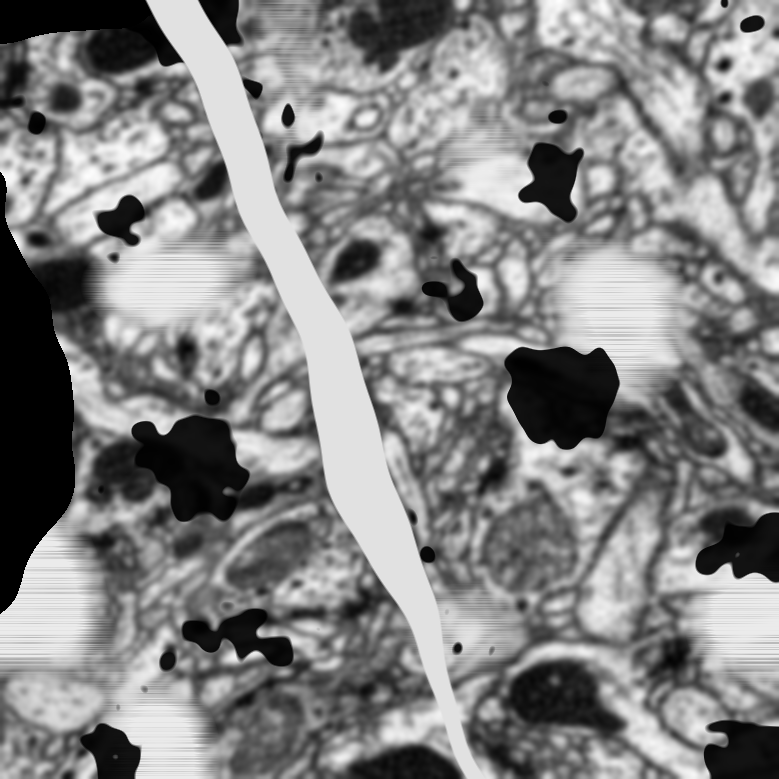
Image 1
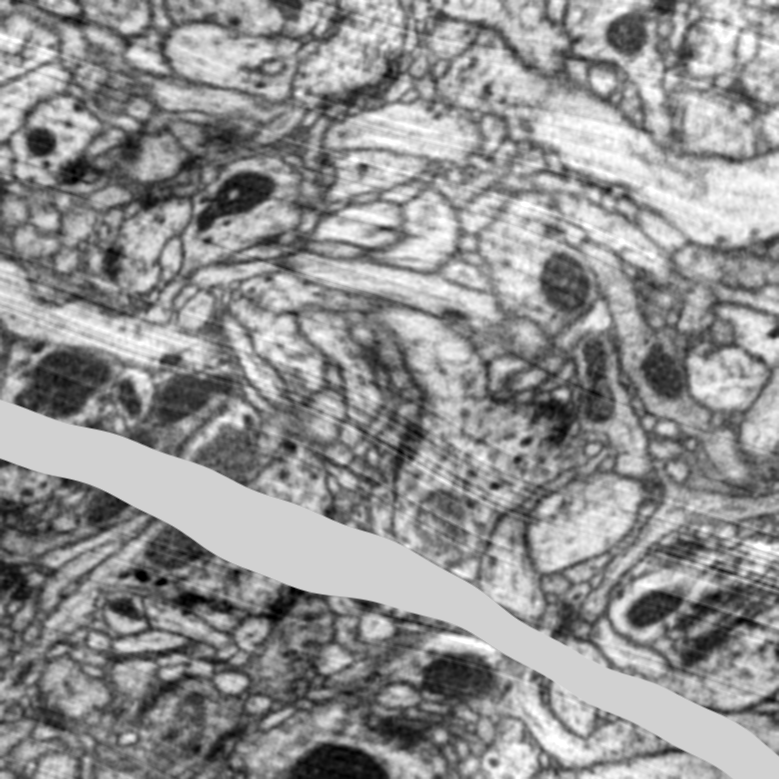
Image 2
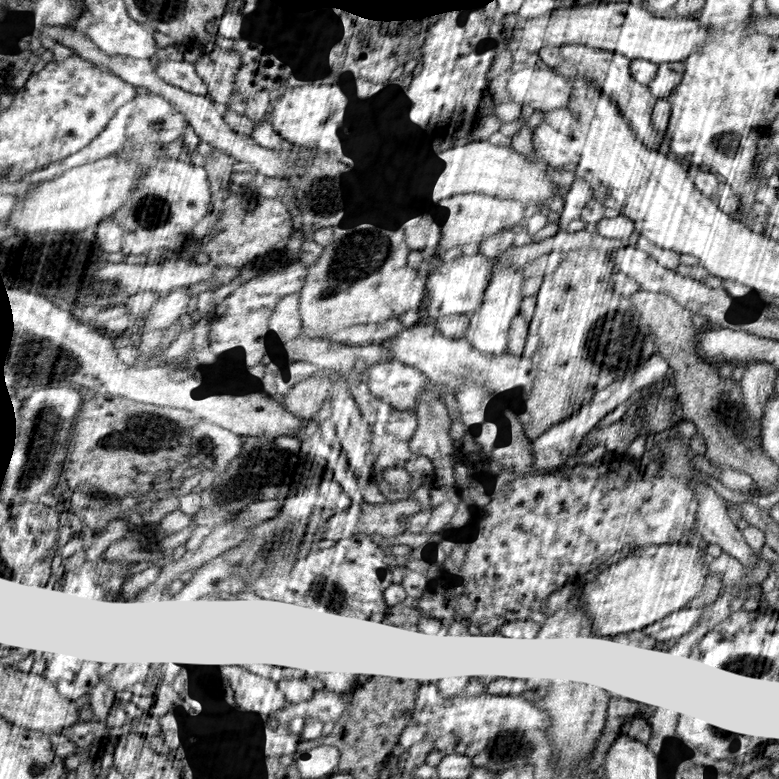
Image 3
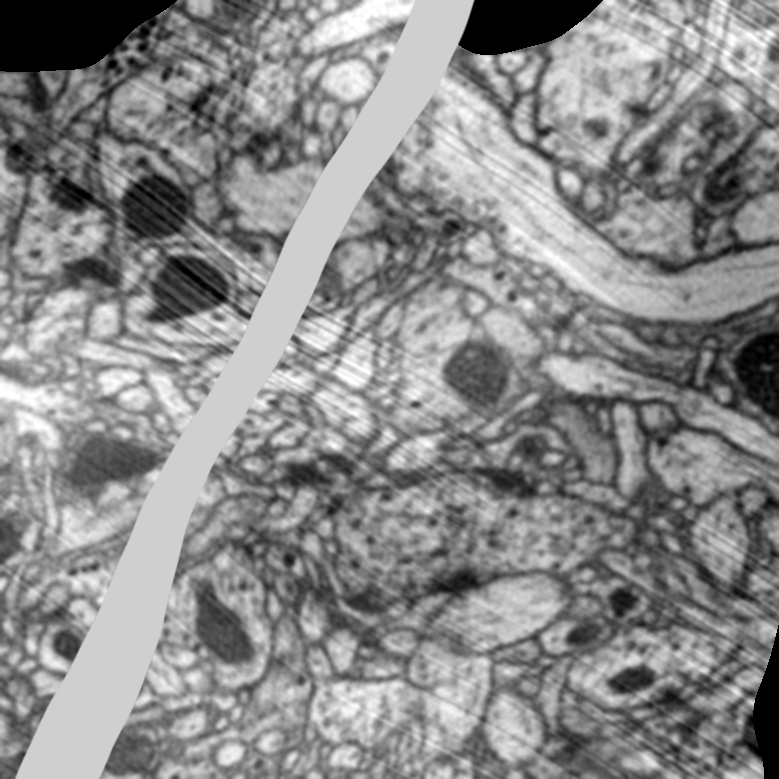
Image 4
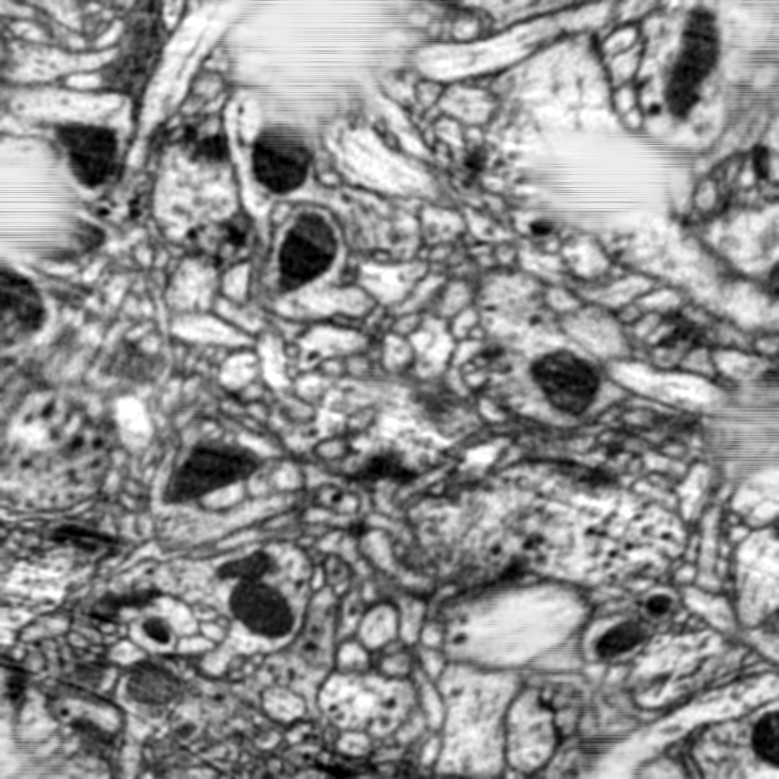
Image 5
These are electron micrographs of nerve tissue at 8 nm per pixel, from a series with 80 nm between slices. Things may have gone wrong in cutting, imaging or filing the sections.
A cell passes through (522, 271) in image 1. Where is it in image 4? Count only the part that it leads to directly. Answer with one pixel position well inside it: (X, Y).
(356, 369)

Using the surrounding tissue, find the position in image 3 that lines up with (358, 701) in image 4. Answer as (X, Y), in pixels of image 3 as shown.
(469, 715)

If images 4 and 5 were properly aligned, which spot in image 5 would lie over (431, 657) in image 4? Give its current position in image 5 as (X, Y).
(464, 662)

